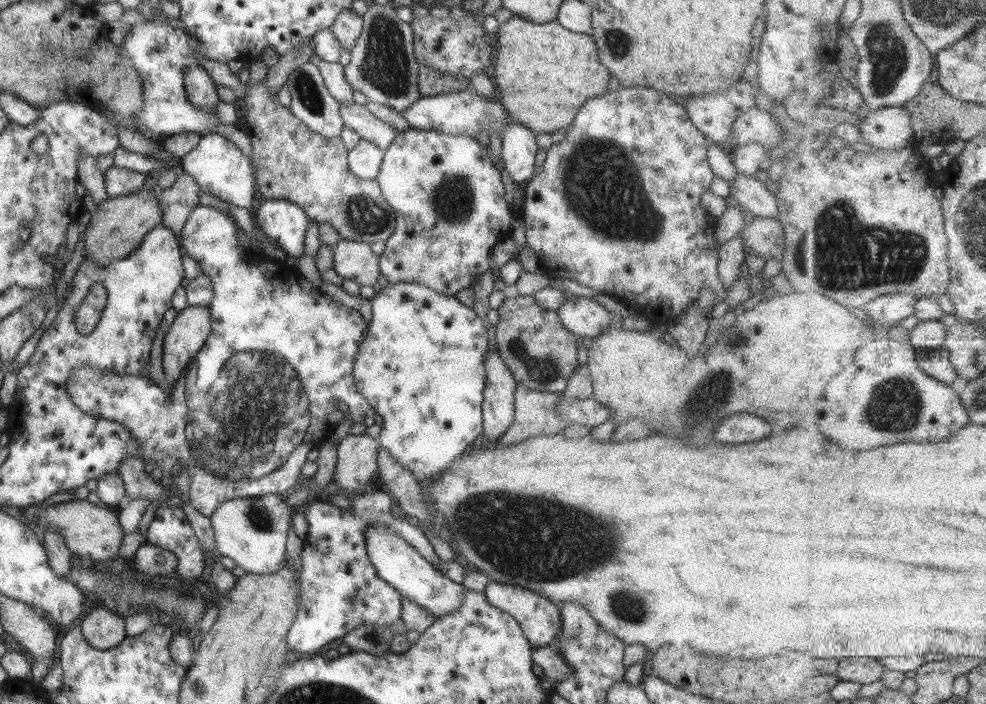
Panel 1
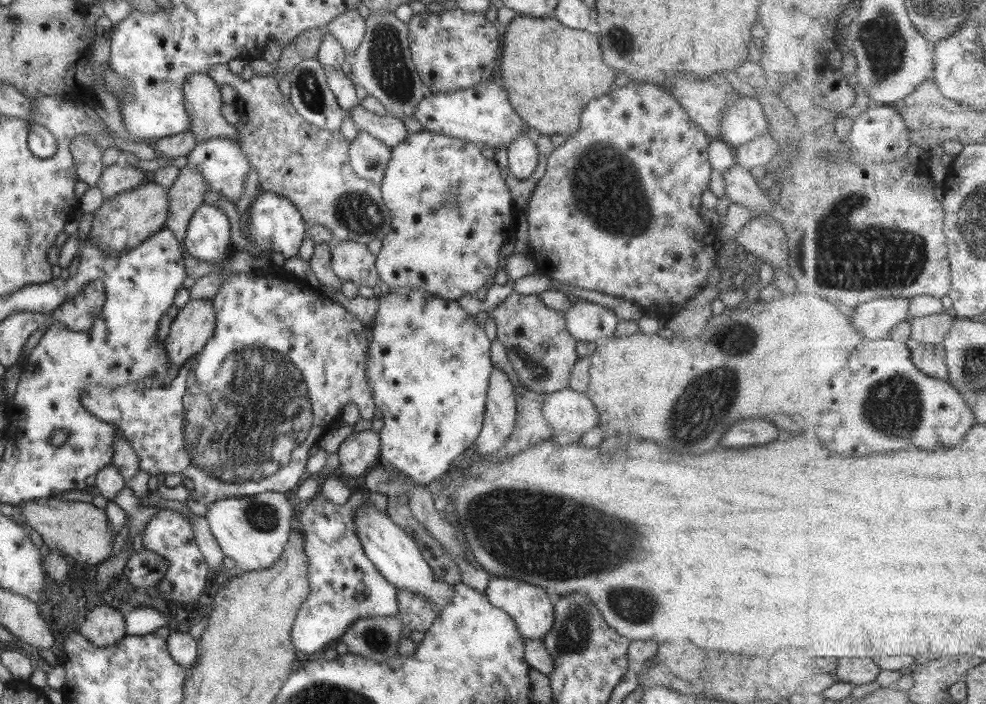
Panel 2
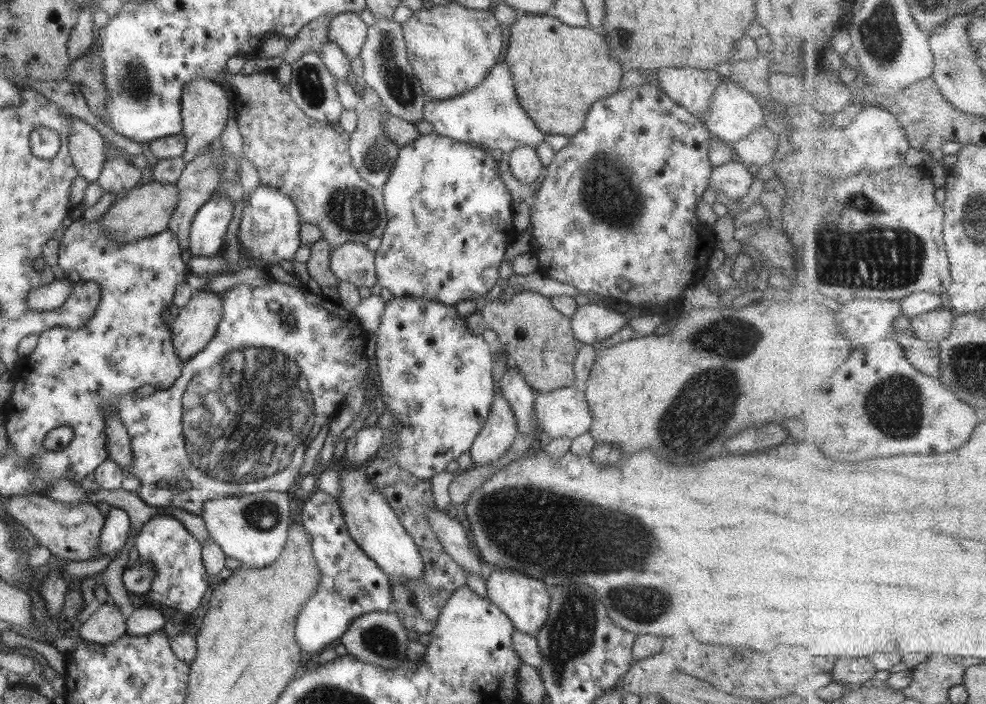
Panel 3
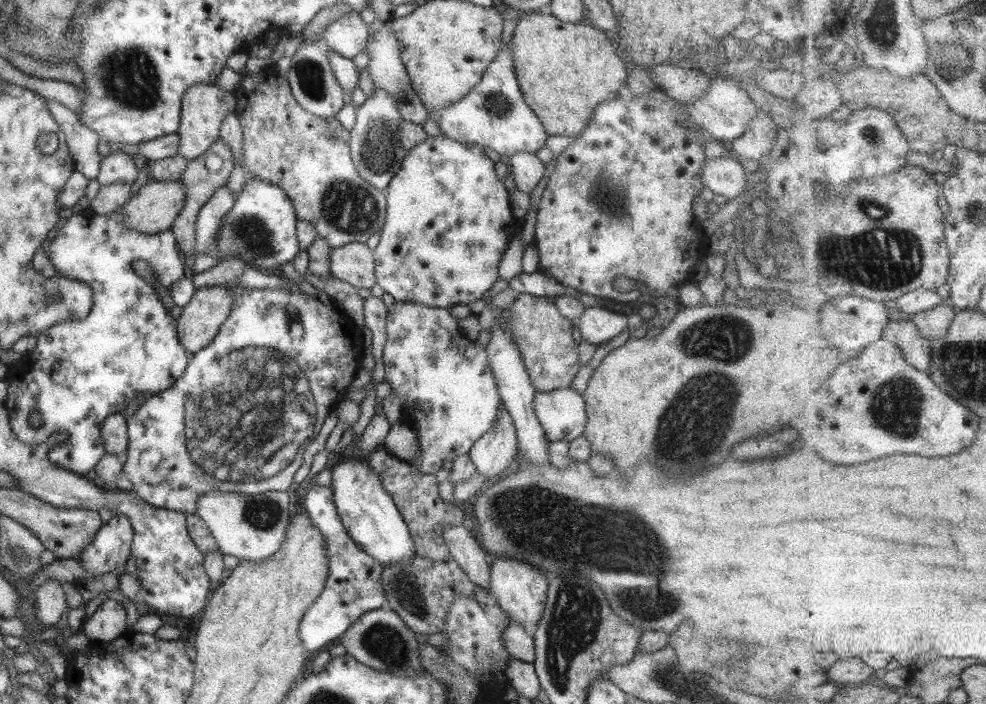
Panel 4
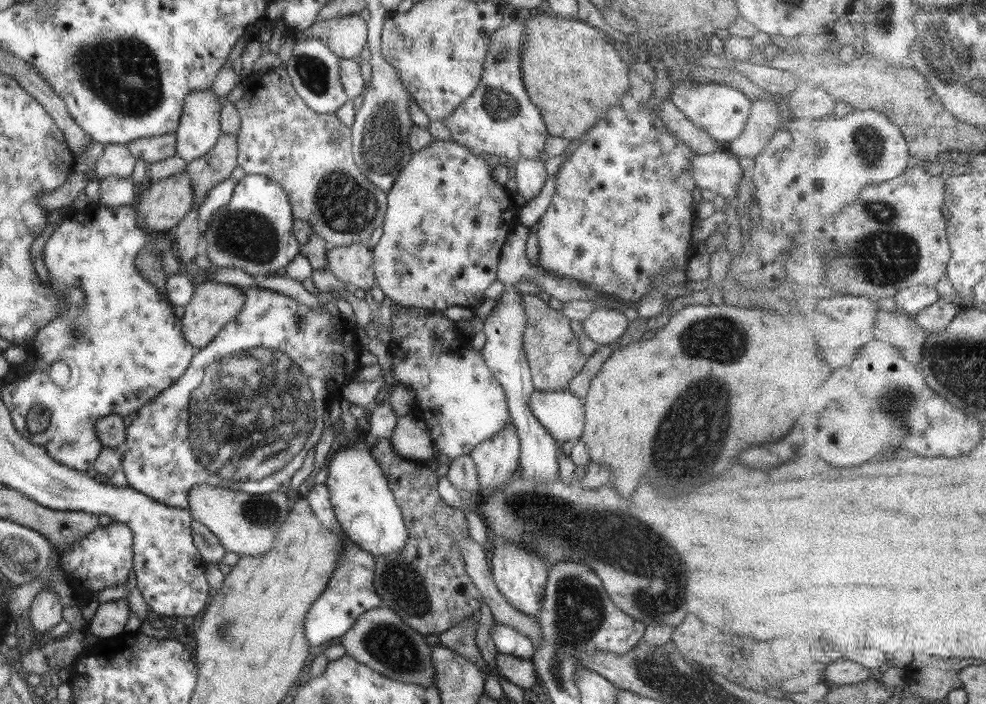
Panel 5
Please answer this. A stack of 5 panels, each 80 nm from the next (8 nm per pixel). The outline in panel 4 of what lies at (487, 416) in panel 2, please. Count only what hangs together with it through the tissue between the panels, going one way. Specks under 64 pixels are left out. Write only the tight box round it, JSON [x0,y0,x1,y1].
[469,404,517,484]

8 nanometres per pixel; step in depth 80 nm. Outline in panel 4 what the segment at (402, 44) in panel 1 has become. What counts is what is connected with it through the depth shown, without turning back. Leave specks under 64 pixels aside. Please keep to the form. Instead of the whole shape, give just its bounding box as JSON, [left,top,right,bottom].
[364,23,428,125]

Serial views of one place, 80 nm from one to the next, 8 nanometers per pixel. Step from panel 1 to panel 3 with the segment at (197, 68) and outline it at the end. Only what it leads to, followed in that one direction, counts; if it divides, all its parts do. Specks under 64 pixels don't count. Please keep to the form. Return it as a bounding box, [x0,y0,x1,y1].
[180,77,232,162]

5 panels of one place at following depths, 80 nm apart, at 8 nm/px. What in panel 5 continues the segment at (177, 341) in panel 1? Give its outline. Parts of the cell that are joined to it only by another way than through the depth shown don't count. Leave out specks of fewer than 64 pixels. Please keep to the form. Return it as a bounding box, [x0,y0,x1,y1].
[180,282,245,348]

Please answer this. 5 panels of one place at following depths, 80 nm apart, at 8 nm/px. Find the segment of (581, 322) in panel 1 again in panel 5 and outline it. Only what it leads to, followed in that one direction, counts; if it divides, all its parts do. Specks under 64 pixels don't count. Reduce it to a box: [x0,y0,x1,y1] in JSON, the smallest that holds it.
[582,306,627,344]

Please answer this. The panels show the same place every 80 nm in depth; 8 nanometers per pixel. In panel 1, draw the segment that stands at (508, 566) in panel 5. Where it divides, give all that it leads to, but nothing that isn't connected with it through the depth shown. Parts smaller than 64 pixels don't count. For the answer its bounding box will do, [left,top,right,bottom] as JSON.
[483,581,560,647]

